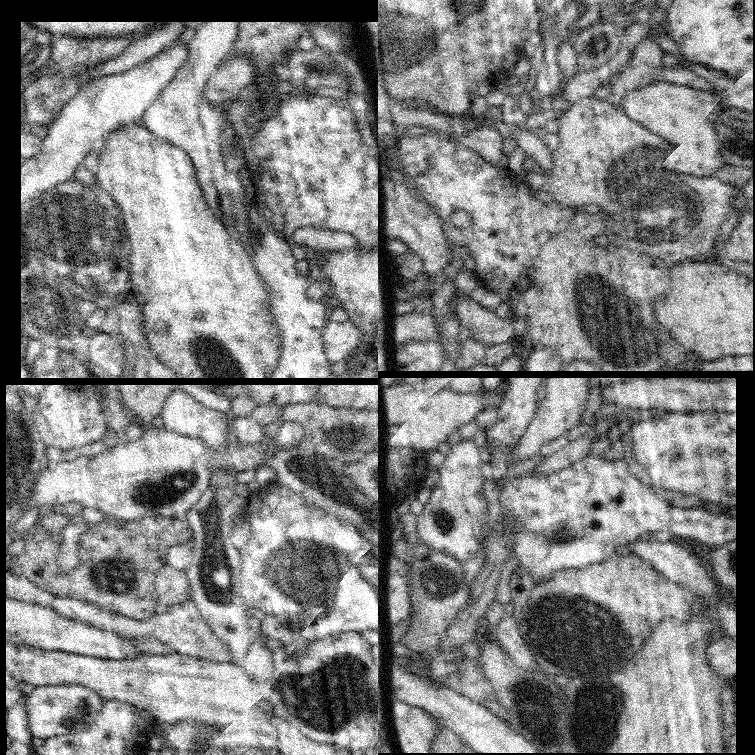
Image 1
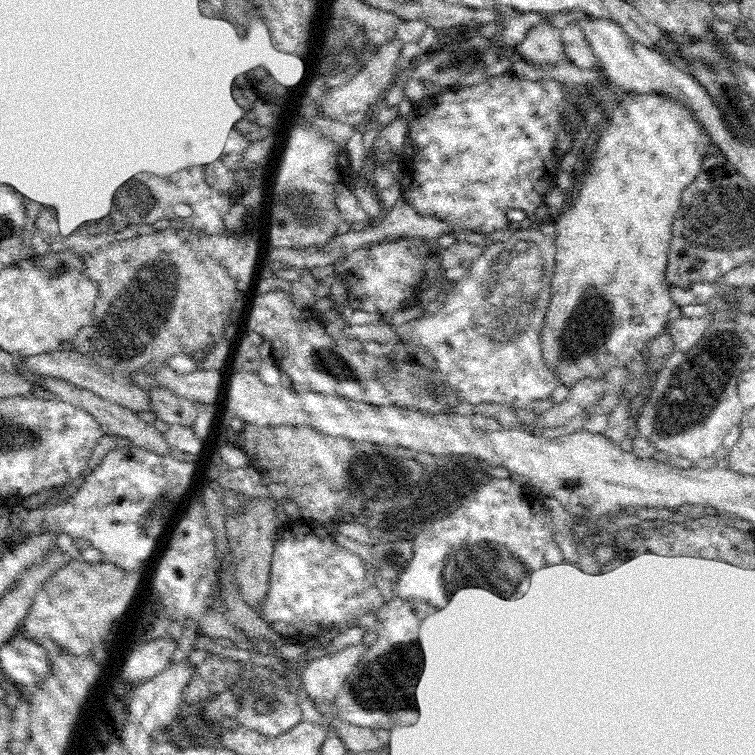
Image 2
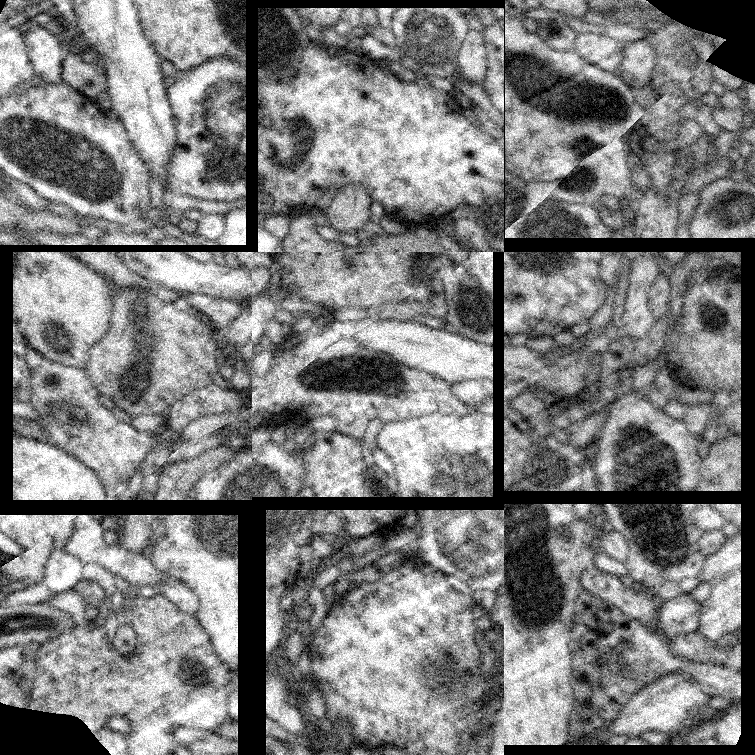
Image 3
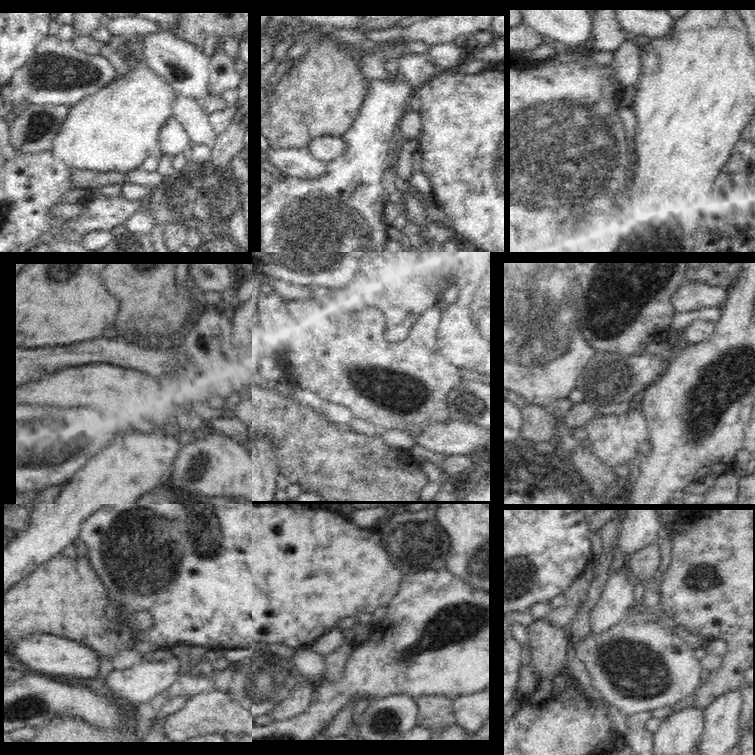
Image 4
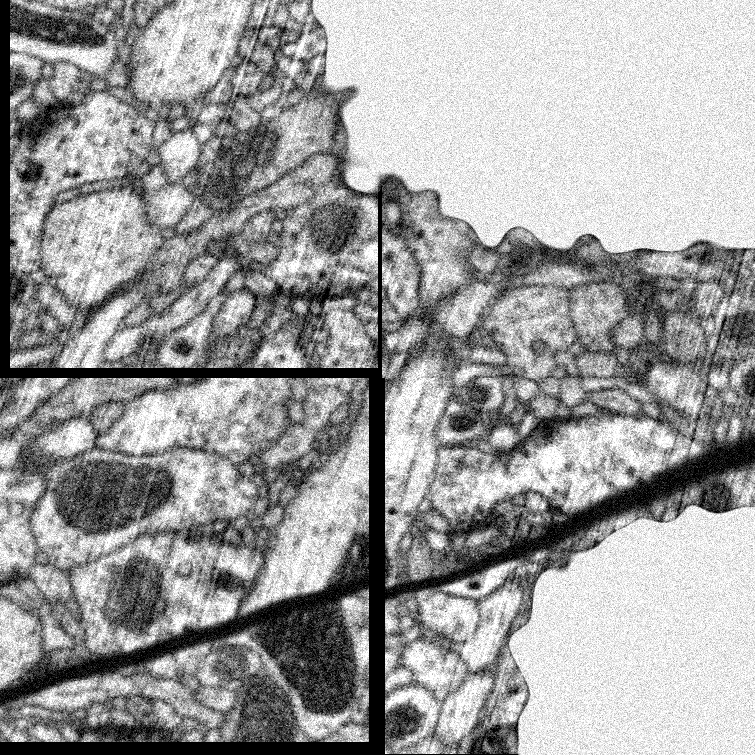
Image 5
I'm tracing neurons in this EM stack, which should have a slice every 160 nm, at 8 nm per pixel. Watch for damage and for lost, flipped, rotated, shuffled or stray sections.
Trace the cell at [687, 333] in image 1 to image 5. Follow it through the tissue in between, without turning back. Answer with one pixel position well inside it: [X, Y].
[91, 247]

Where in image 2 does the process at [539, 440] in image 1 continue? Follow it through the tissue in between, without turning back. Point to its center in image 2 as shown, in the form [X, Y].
[169, 408]

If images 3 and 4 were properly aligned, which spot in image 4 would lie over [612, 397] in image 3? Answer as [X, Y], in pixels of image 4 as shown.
[635, 473]

